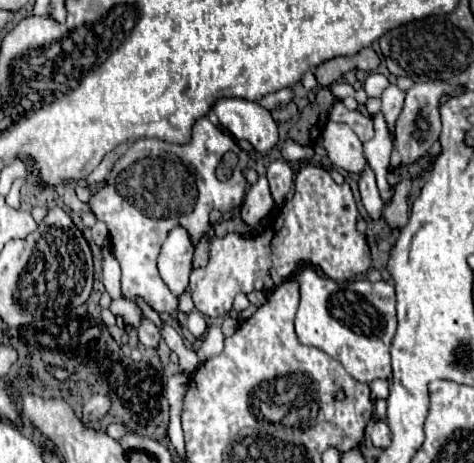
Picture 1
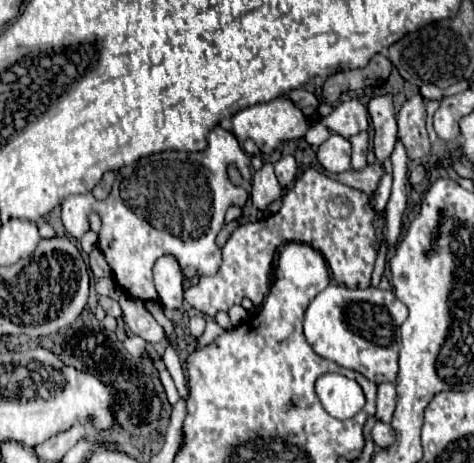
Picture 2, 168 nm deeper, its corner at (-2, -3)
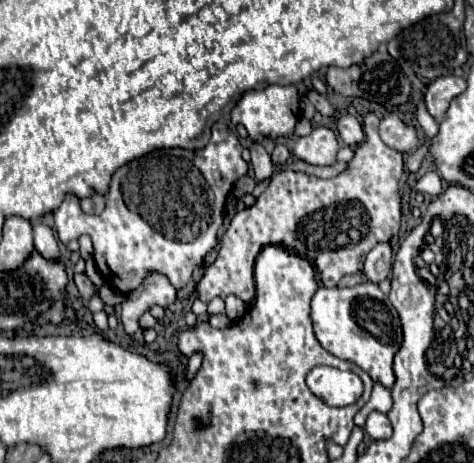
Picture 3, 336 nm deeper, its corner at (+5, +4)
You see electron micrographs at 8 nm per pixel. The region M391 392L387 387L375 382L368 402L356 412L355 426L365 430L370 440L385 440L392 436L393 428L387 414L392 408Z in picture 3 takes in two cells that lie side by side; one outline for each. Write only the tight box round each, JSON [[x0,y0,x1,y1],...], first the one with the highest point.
[[353,382,392,428],[363,411,393,440]]

